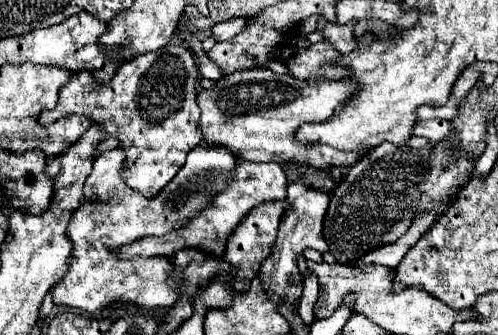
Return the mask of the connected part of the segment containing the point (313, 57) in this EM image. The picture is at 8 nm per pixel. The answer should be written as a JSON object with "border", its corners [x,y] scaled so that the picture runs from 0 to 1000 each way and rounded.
{"border":[[[641,122],[633,134],[620,134],[620,146],[584,170],[576,182],[576,200],[588,230],[608,242],[612,236],[665,236],[665,242],[701,236],[705,212],[677,188],[681,170],[685,164],[673,158],[673,146],[665,146],[653,122]]]}

